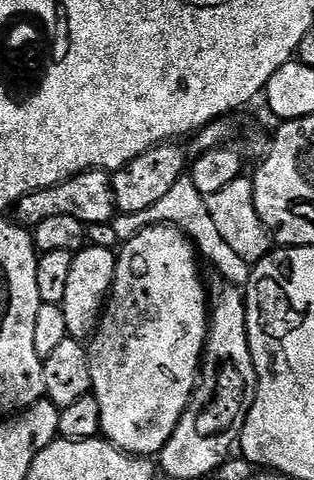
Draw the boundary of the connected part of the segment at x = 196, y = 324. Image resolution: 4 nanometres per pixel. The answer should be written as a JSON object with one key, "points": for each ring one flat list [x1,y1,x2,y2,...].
{"points":[[173,224,146,227,120,247,113,287,109,289,101,321,87,346,93,381,91,392,99,400,101,434,118,450,134,456,158,455,167,440,171,440,171,432,177,427,197,385,211,309,211,298,207,290,205,294,201,270,197,267,197,247,188,234]]}

